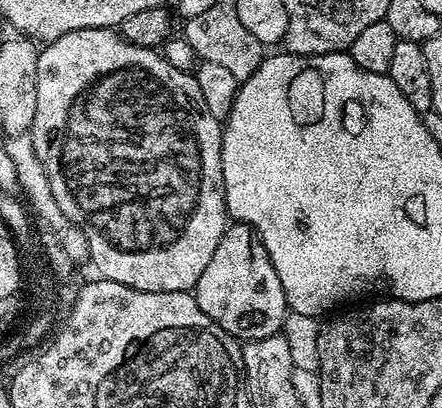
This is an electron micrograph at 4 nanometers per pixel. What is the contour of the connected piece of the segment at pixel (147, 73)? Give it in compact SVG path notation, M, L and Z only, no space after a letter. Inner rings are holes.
M87 28L62 34L62 38L49 40L40 48L38 110L34 114L30 135L34 142L34 152L46 170L46 178L50 178L50 190L54 190L54 198L62 214L86 234L91 263L96 264L100 271L97 273L103 279L122 282L134 290L147 292L186 292L195 289L198 278L202 278L202 270L206 270L210 258L214 258L214 250L218 250L218 242L222 242L222 234L230 223L230 217L224 201L222 124L206 107L206 98L202 98L202 90L198 90L193 73L177 70L175 66L170 66L170 62L166 62L166 58L157 49L132 44L119 31L110 28Z

